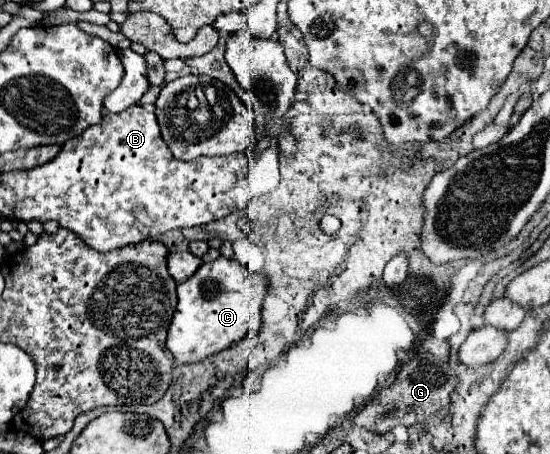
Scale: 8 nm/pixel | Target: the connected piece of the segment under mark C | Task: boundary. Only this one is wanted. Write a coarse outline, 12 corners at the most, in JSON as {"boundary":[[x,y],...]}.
{"boundary":[[224,256],[178,284],[166,348],[202,362],[260,328],[264,274]]}

